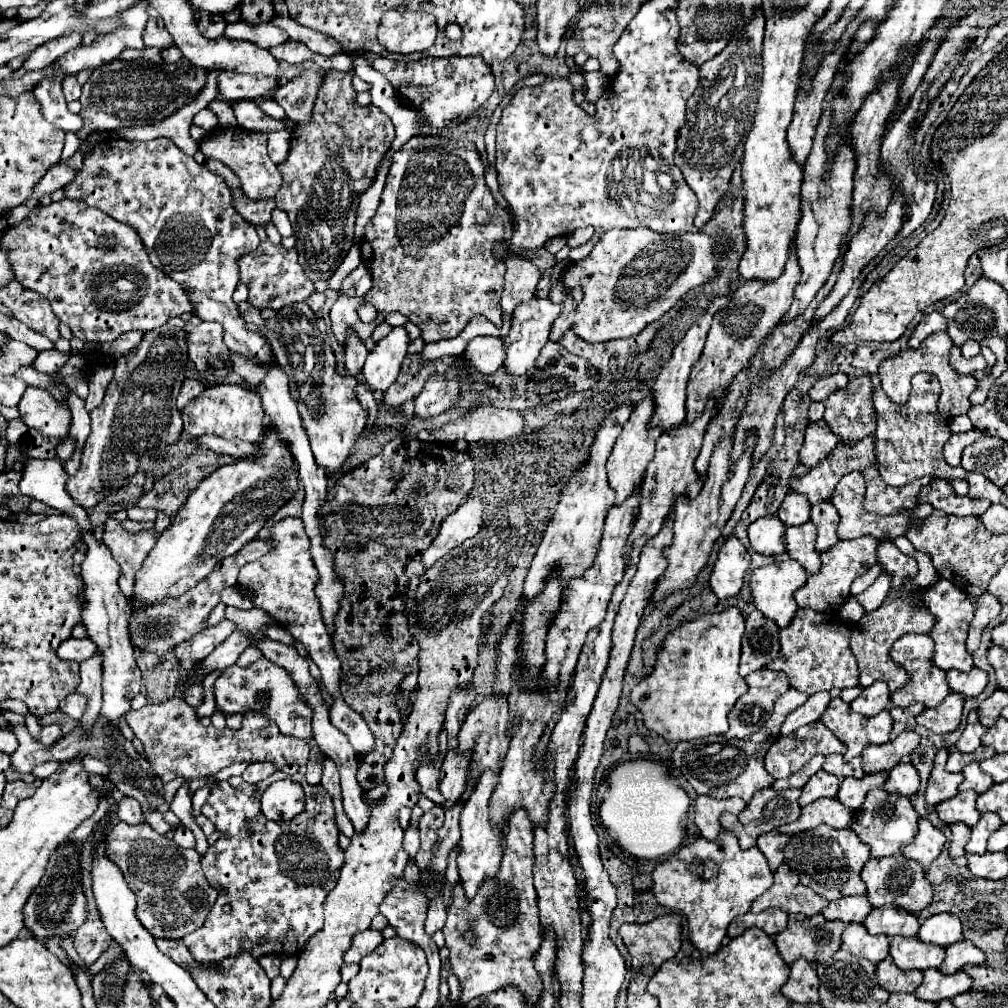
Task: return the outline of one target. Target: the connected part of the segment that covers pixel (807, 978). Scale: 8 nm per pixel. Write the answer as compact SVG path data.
M800 957L790 965L790 977L782 985L782 993L796 1003L816 1003L818 1001L818 975L816 969Z

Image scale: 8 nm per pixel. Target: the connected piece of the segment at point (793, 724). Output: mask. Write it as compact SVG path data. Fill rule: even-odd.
M828 691L808 697L808 701L804 705L800 705L796 711L792 711L786 717L786 721L782 725L782 733L792 733L792 731L796 731L802 725L818 721L822 717L822 713L828 709L830 701L832 701L832 695Z

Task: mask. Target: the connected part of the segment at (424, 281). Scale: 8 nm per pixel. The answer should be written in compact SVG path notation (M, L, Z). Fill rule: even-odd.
M412 137L400 151L394 153L378 211L368 221L360 243L362 259L372 273L374 287L362 299L346 299L346 295L338 297L330 309L332 333L340 343L344 343L346 327L352 327L358 337L366 341L372 329L392 311L398 311L416 323L422 329L420 337L424 343L460 335L474 315L484 315L496 327L502 327L500 295L506 265L492 257L492 243L510 237L510 233L512 221L506 209L496 203L484 181L484 163L474 143L466 139L460 139L458 143L444 143L444 137ZM362 303L376 307L378 317L374 321L364 323L358 317L358 307Z

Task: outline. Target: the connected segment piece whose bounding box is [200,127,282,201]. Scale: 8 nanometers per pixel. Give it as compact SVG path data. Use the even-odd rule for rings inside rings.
M218 127L214 133L208 133L204 137L204 141L200 143L200 149L208 157L218 159L224 165L228 165L238 175L242 191L248 199L262 201L262 199L272 199L282 185L282 175L276 169L276 163L268 157L266 143L268 143L266 133L254 133L254 131L246 131L240 127L234 127L234 129Z

